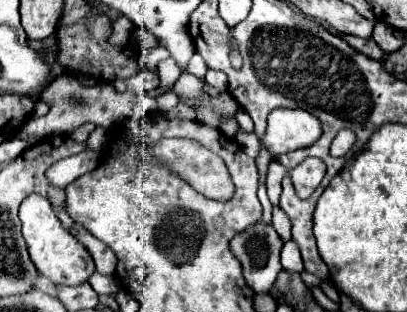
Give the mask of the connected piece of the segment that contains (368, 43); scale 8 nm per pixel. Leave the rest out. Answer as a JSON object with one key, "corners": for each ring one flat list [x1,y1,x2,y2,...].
{"corners":[[346,35,344,37,354,49,358,49,360,53,376,59,376,61,382,61,386,57,386,53,378,47,378,43,374,39,358,39,358,37,352,37,352,35]]}

